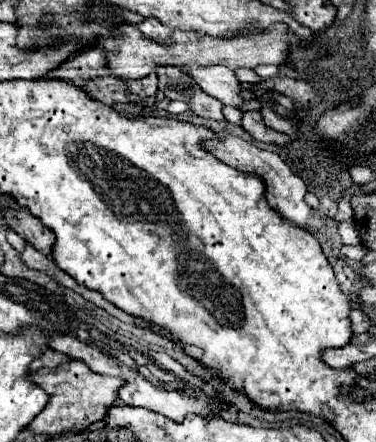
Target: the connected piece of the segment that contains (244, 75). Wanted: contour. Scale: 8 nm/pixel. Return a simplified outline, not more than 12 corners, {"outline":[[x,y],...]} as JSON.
{"outline":[[236,70],[238,80],[244,84],[262,82],[254,70]]}

